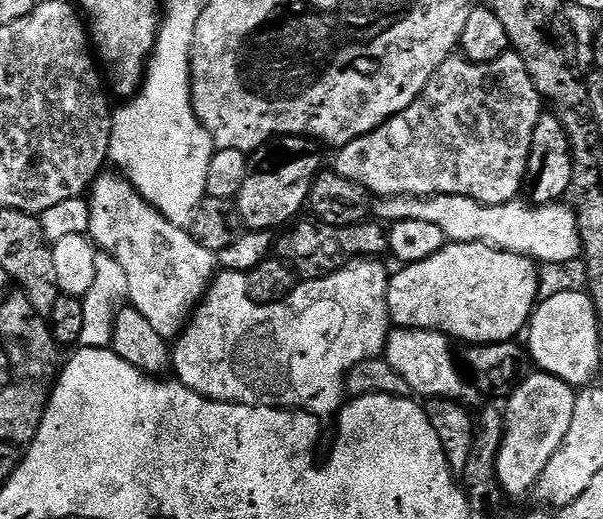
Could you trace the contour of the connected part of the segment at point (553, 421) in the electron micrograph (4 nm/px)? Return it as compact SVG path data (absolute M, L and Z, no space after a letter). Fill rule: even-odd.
M539 370L535 371L534 375L532 374L523 379L518 389L507 401L506 405L508 406L505 405L504 408L506 431L503 434L502 448L498 453L497 476L502 490L512 500L524 497L529 491L531 493L537 487L539 476L543 474L553 456L565 445L575 416L578 395L575 387L568 385L567 382L558 377Z

